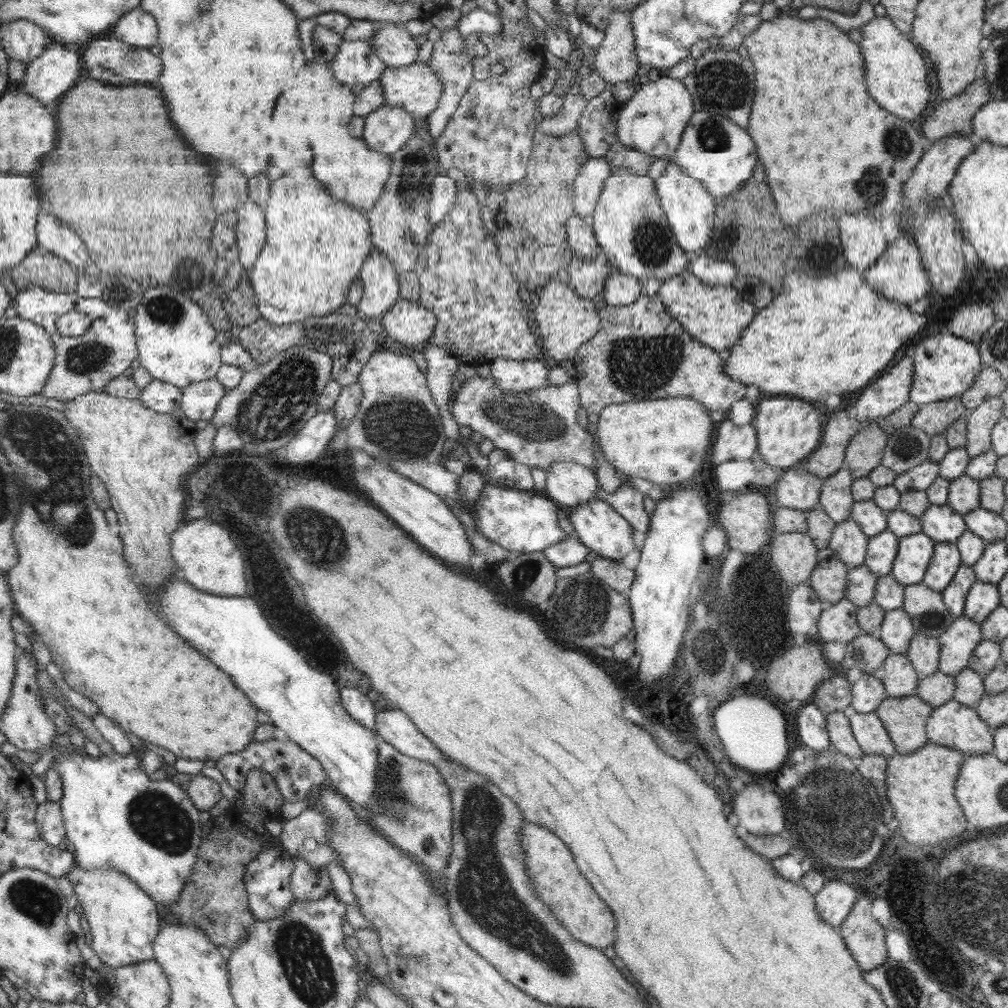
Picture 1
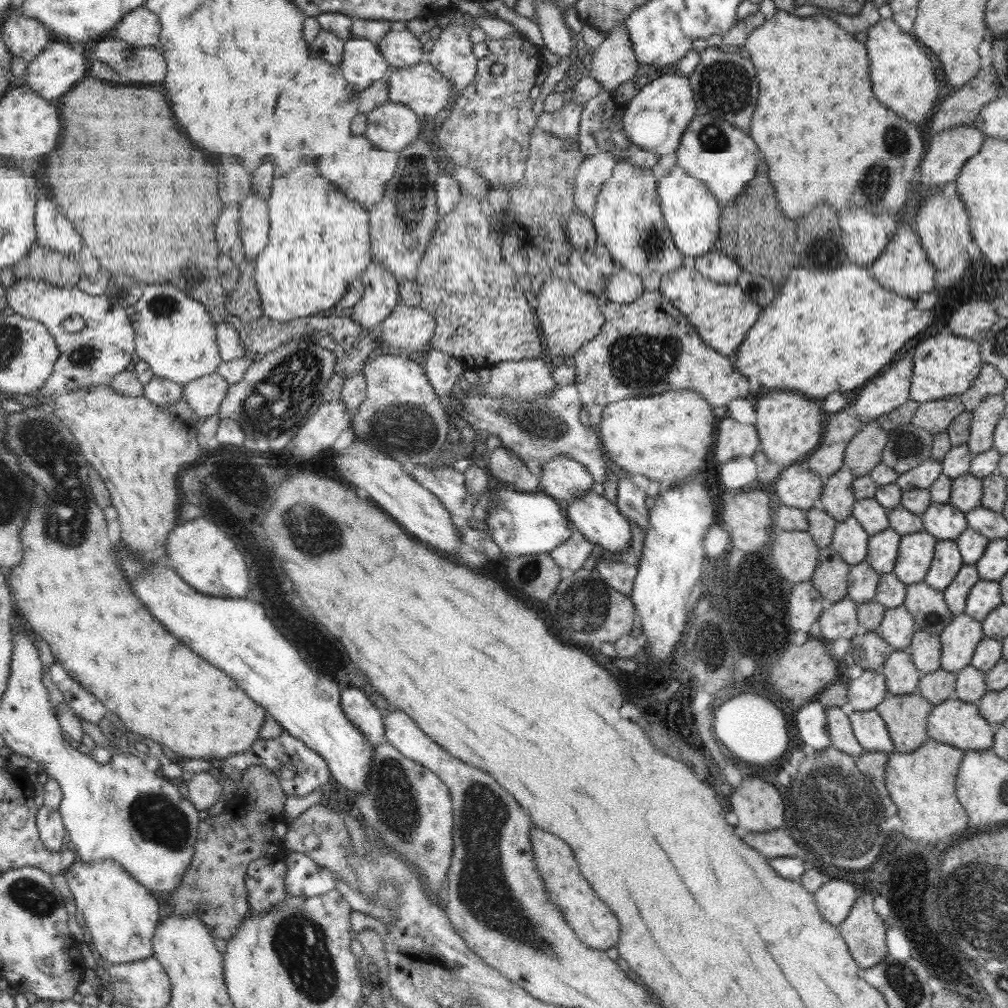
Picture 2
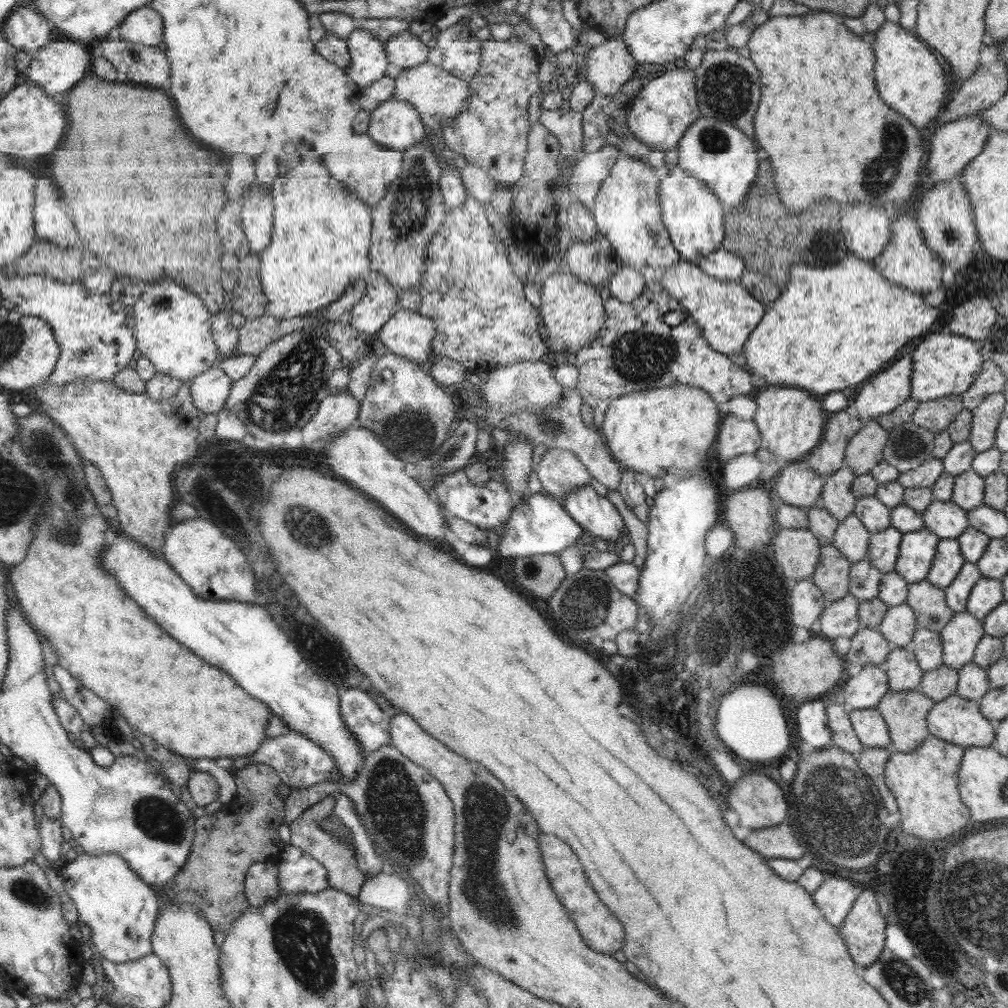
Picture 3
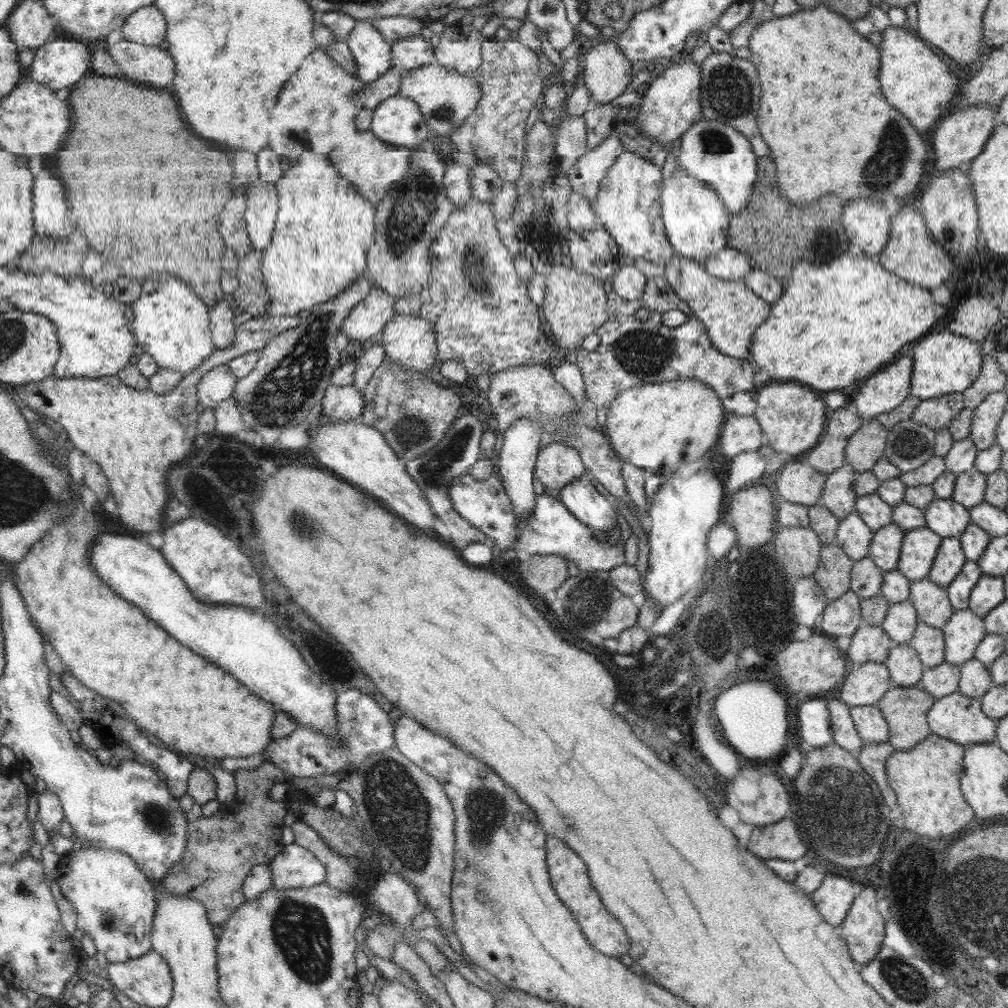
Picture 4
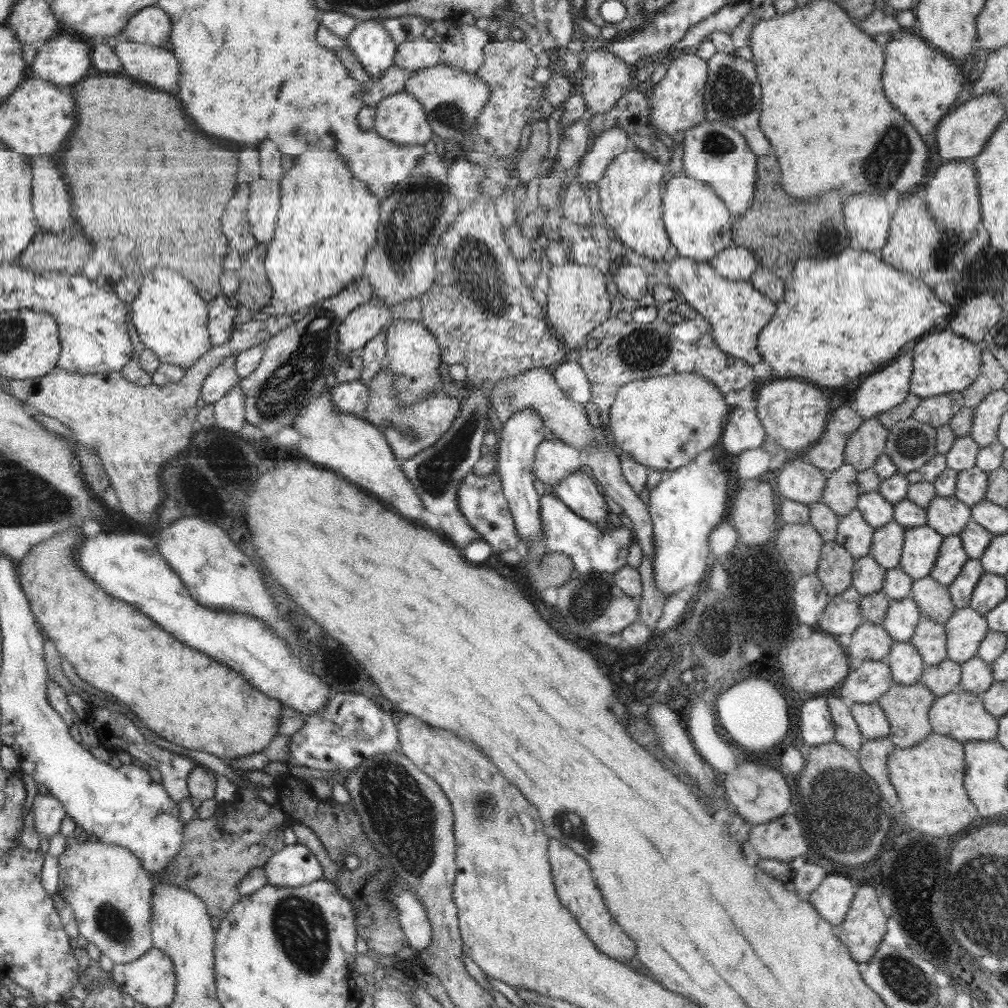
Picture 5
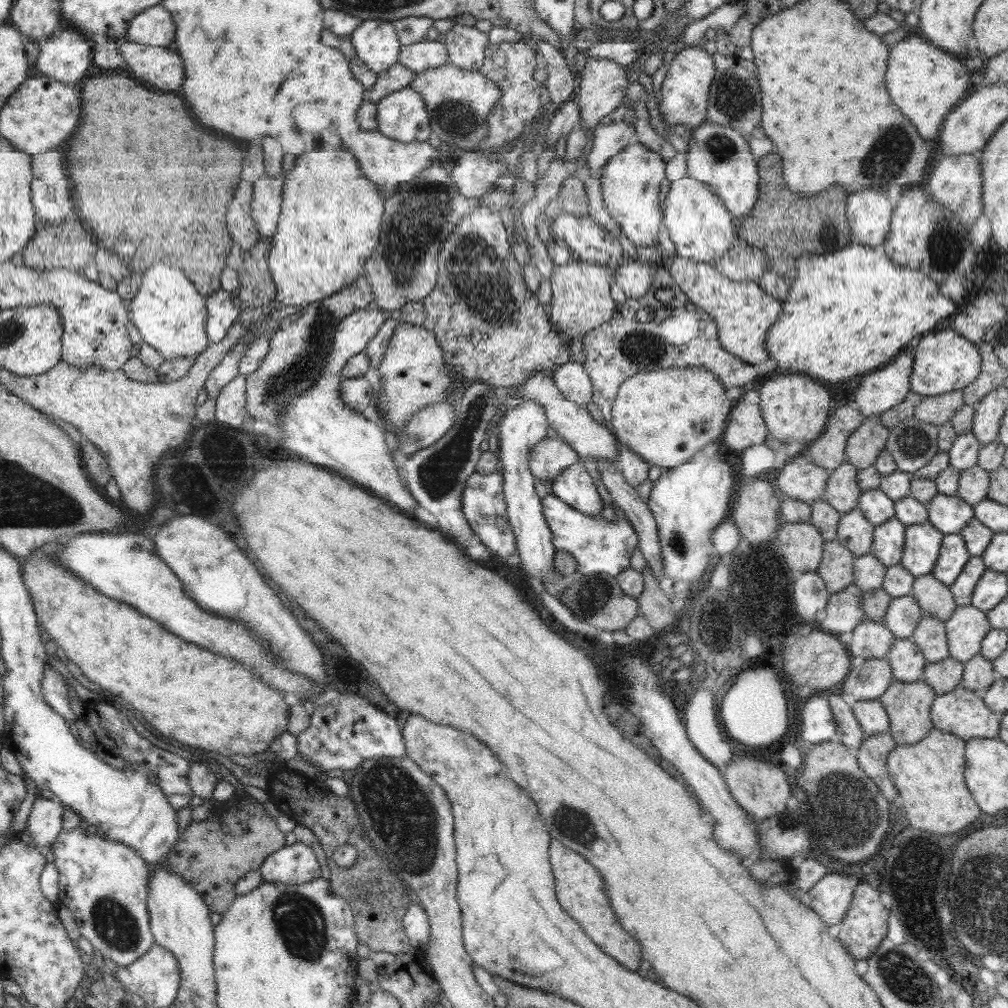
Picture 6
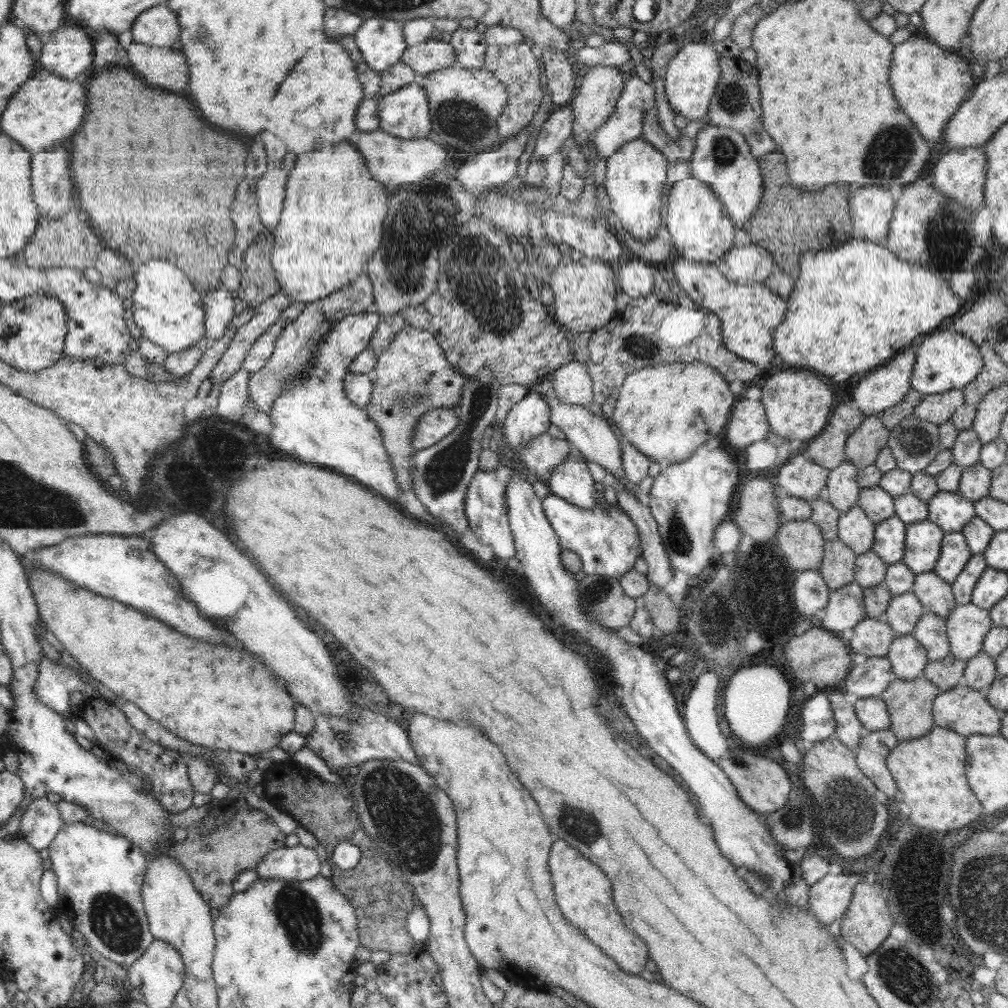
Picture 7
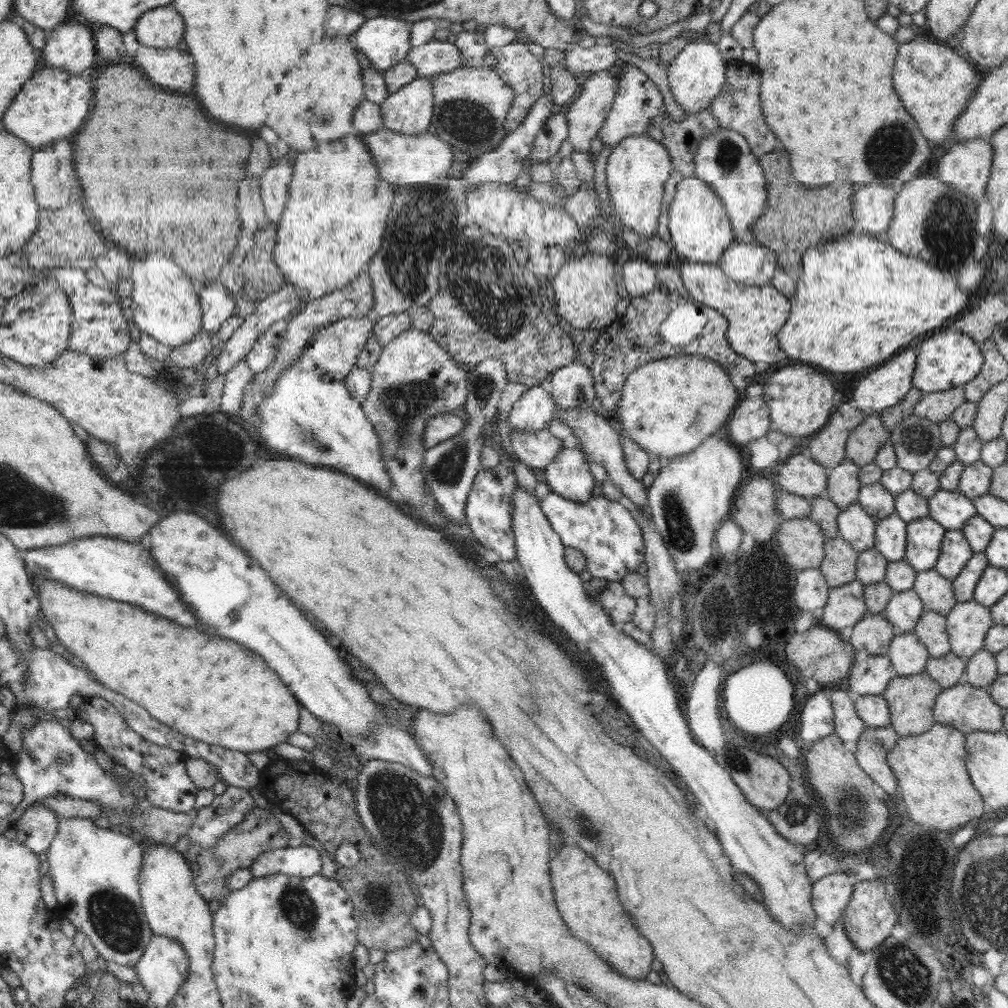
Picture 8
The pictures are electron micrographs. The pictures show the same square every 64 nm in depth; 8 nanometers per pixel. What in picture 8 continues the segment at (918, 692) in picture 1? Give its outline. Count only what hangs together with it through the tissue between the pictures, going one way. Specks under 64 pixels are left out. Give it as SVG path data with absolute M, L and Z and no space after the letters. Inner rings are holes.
M950 651L938 658L929 657L925 670L944 690L963 681L966 661L966 659L956 656Z

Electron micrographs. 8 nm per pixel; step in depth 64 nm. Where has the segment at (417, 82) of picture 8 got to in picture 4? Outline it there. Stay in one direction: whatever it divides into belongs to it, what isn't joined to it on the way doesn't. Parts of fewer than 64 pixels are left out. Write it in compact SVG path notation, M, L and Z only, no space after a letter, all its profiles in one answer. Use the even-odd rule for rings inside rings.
M400 94L378 103L373 110L370 131L397 148L417 148L433 138L418 103Z

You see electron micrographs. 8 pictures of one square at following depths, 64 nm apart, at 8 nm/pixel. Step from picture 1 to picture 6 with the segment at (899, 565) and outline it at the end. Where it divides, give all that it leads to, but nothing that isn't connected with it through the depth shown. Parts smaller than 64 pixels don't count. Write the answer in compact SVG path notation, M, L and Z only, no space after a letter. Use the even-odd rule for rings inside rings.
M930 521L906 525L901 566L915 577L931 573L940 555L943 536Z

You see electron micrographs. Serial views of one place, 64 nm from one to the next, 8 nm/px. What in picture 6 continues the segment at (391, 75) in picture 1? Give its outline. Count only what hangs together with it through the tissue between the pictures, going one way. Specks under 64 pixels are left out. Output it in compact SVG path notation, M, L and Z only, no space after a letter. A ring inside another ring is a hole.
M447 65L416 74L409 85L424 99L431 132L440 140L459 146L464 151L476 151L488 136L487 117L497 108L502 90L494 85L482 72L468 71Z

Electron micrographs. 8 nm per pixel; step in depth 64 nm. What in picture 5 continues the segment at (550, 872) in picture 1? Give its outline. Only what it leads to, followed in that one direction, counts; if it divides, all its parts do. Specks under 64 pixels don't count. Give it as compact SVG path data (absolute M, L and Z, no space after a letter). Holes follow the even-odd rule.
M549 839L548 858L550 867L552 867L552 880L562 906L572 913L582 930L600 952L628 965L630 960L636 958L636 944L620 930L616 920L610 916L608 908L602 900L602 894L598 890L598 884L594 882L590 864L582 856L578 856L574 850L556 839Z

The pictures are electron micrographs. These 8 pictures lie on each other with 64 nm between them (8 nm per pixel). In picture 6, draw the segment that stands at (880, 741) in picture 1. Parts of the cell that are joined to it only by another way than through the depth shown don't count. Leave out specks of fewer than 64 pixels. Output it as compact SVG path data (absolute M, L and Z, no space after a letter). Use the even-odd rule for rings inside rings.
M879 698L857 700L851 707L866 736L889 732L888 713Z

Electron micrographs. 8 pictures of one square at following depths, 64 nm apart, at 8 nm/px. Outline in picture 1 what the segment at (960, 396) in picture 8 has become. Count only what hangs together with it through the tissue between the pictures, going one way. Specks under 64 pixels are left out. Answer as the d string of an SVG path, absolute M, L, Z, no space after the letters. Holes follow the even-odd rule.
M953 397L919 405L911 425L928 433L928 436L942 435L954 421L960 417L968 417L970 413L971 409L967 409L960 398Z

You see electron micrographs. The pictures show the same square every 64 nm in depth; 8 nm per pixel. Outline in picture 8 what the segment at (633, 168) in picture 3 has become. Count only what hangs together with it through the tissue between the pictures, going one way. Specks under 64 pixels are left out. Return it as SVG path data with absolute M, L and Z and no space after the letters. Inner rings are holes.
M648 134L632 135L618 142L612 148L606 166L606 181L616 219L642 236L652 237L657 234L658 218L664 209L664 185L674 169L666 147Z

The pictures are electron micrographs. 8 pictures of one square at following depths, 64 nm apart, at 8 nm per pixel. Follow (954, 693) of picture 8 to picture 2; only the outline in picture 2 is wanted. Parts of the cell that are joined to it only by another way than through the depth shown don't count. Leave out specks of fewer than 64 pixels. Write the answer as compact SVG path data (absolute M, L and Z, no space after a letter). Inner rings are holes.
M959 698L946 699L935 704L927 718L927 735L963 751L985 751L992 748L995 725L980 715L977 703L969 703Z

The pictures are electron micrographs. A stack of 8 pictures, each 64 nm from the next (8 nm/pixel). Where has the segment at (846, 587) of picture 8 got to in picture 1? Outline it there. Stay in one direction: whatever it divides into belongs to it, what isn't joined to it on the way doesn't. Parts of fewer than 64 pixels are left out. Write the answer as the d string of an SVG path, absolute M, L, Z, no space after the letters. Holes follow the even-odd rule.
M844 598L828 610L822 611L817 622L815 639L820 643L842 641L848 644L858 635L866 634L858 624L857 610L850 600Z

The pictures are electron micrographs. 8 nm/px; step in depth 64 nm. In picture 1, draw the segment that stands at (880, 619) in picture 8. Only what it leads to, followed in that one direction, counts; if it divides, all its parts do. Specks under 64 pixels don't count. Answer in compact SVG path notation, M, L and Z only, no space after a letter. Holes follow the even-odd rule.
M858 635L847 644L847 653L843 658L846 668L860 668L864 673L875 674L890 654L877 635Z

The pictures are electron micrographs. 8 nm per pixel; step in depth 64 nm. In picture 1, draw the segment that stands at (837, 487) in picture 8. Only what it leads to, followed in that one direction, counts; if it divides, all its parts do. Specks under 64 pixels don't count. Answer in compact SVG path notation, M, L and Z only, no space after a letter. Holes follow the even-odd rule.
M842 466L823 481L819 502L823 511L835 523L851 518L852 506L855 503L851 490L855 479L850 469Z

